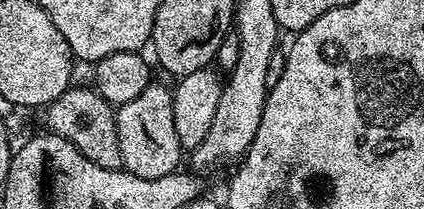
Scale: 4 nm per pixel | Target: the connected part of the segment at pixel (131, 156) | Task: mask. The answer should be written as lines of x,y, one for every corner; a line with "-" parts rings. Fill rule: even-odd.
151,81
140,97
128,101
116,111
116,133
120,137
122,167
141,179
164,177
179,170
184,159
180,137
176,137
176,121
172,121
173,90
158,81

